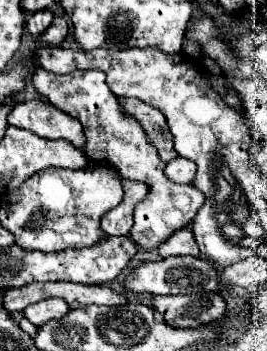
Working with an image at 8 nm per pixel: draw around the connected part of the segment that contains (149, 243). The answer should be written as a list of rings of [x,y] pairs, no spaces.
[[[37,68],[33,72],[33,86],[53,106],[65,110],[81,122],[85,134],[83,152],[87,154],[87,158],[109,162],[121,172],[123,178],[147,184],[149,194],[143,202],[135,206],[135,224],[131,228],[131,238],[137,246],[147,250],[157,248],[175,230],[193,222],[199,206],[205,202],[203,192],[197,190],[193,184],[169,182],[169,178],[163,172],[165,162],[161,162],[157,148],[153,148],[153,144],[147,140],[141,124],[133,116],[125,114],[117,96],[105,84],[105,74],[101,74],[99,70],[87,70],[59,76],[43,68]]]

